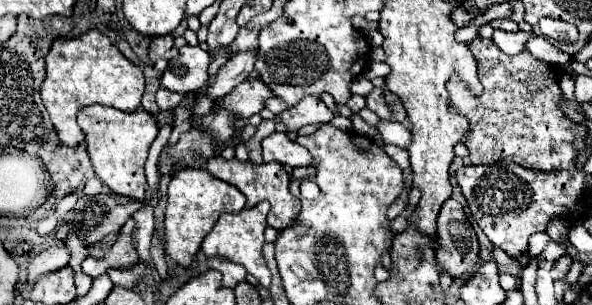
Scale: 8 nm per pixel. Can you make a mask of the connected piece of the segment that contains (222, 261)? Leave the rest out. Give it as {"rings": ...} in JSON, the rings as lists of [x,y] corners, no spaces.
{"rings":[[[221,256],[209,258],[209,268],[219,270],[223,274],[223,286],[227,286],[227,288],[235,288],[239,282],[247,280],[247,270],[241,264],[235,264]]]}

